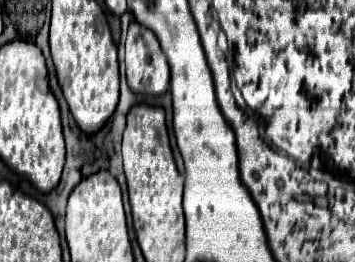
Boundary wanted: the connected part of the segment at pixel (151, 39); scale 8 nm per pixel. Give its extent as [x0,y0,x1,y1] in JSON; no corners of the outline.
[126,21,170,95]

